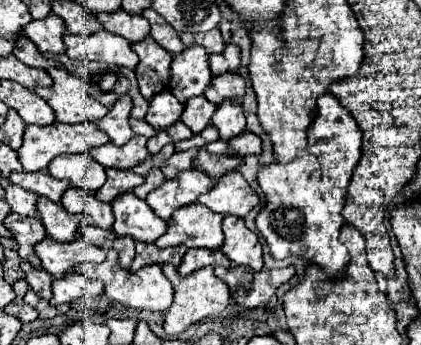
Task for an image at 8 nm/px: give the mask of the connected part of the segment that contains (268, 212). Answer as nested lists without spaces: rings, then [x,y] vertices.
[[[326,92],[318,98],[318,114],[308,130],[308,156],[290,164],[272,162],[258,172],[258,184],[266,196],[266,204],[256,216],[256,228],[270,246],[272,258],[288,256],[304,258],[318,264],[324,274],[336,278],[346,272],[350,254],[338,240],[344,226],[342,206],[354,168],[360,162],[362,132],[354,118],[340,102]]]

